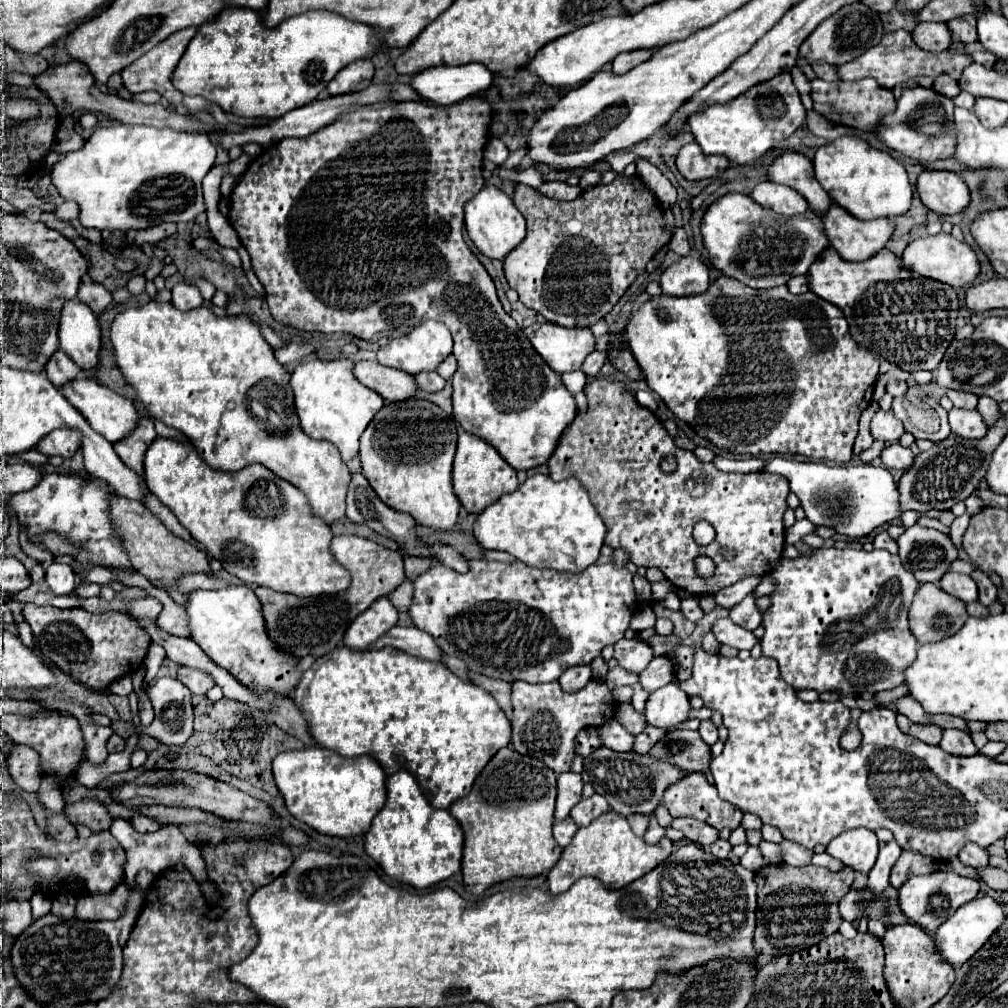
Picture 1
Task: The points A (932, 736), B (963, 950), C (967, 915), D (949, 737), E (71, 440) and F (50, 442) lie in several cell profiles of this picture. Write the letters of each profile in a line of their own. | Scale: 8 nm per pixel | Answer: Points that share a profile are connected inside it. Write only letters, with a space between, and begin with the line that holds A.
A
B C
D
E F

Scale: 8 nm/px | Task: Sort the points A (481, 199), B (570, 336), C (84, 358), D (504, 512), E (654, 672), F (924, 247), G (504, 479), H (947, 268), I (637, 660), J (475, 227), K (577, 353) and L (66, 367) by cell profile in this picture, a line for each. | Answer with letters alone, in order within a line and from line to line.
A J
B K
C
D
E
F H
G
I
L

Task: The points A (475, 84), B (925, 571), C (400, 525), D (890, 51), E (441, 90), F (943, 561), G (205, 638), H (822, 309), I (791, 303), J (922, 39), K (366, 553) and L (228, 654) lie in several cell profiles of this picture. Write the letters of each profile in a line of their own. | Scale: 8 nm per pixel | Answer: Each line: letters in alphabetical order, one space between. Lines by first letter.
A E
B F
C
D
G L
H I
J
K

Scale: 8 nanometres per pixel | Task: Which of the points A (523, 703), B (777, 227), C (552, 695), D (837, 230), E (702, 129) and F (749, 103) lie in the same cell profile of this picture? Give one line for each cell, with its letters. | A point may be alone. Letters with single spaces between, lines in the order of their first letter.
A C
B
D
E F

